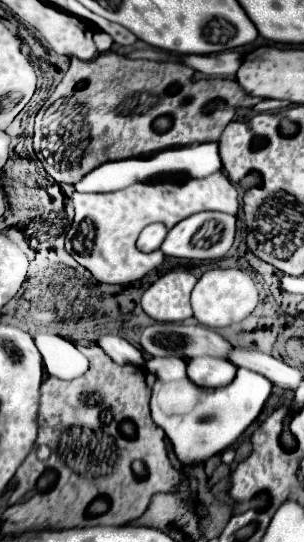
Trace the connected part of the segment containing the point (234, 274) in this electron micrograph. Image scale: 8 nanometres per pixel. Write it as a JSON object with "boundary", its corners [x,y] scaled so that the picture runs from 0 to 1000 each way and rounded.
{"boundary":[[[697,494],[664,506],[664,513],[645,520],[632,535],[638,587],[691,605],[737,605],[770,594],[796,594],[842,565],[849,565],[849,531],[836,517],[783,494],[757,494],[757,498]]]}

